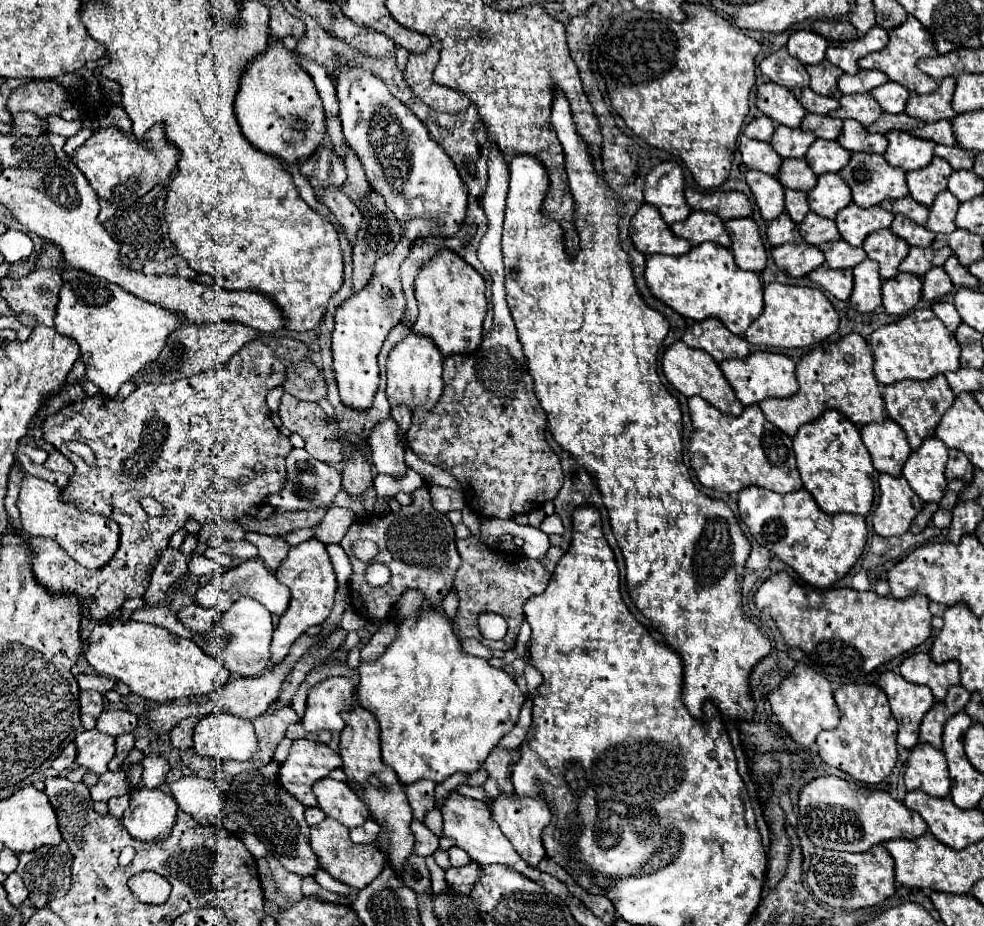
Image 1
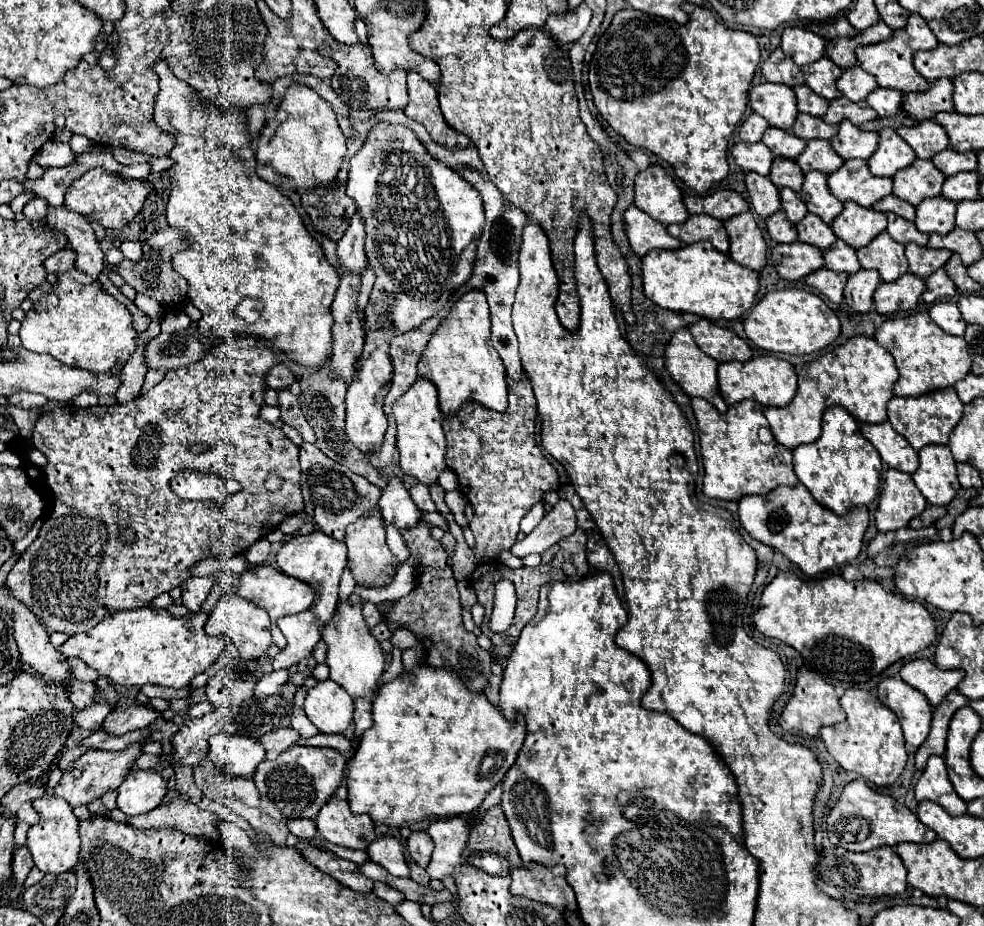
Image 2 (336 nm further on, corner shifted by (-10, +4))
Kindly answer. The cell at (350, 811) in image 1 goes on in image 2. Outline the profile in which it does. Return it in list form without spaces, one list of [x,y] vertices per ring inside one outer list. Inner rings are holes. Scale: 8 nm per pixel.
[[[331,797],[321,807],[315,823],[319,833],[327,841],[335,845],[345,845],[349,849],[367,849],[375,839],[371,817],[365,813],[355,815],[349,809],[349,801],[337,797]]]

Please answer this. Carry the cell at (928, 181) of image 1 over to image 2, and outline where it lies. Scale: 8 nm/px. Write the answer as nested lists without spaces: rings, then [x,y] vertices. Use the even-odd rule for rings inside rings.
[[[917,159],[911,167],[893,175],[893,195],[911,205],[919,205],[925,197],[939,195],[943,181],[945,175],[931,159]]]

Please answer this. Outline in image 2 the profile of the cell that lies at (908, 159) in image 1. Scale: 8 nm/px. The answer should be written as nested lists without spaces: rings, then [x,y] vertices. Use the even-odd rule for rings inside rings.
[[[887,127],[879,131],[879,147],[869,159],[869,169],[873,175],[893,177],[897,171],[909,167],[915,159],[915,151],[897,135],[895,129]]]

